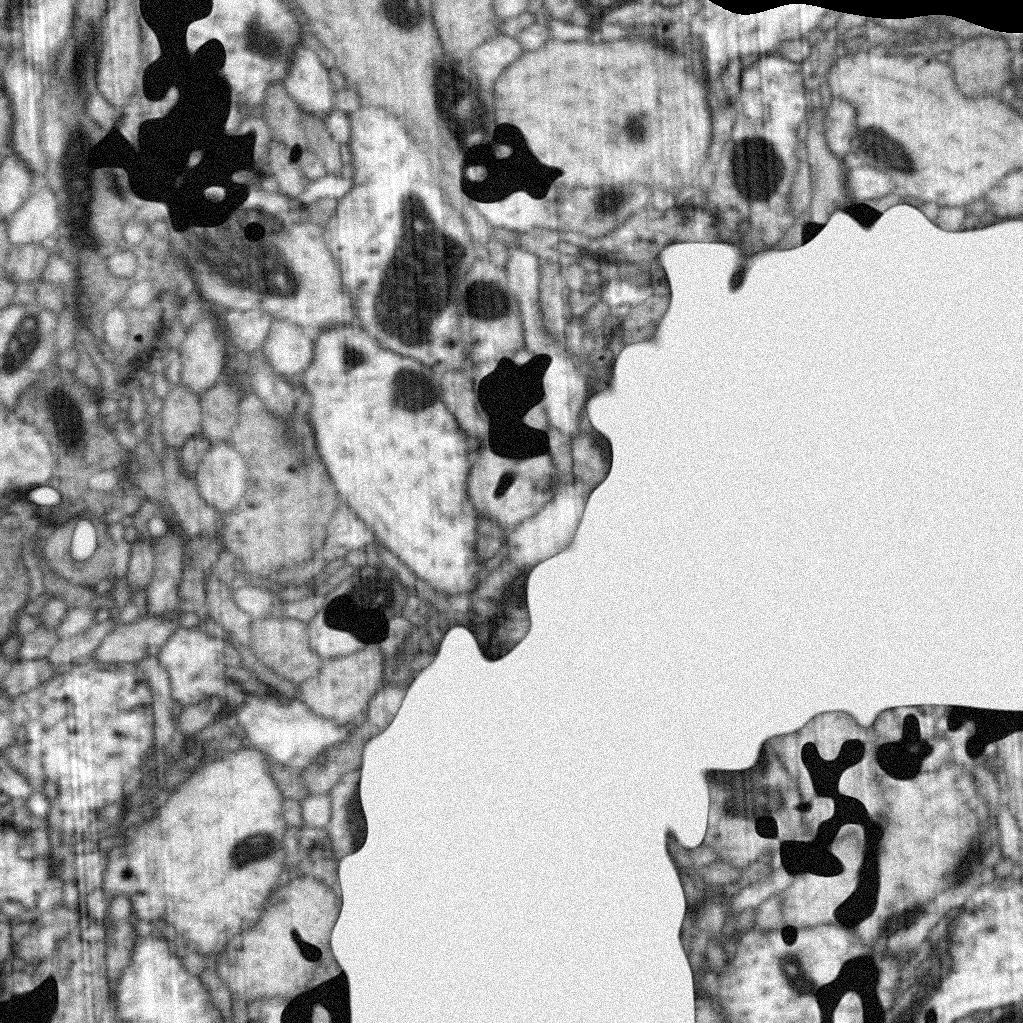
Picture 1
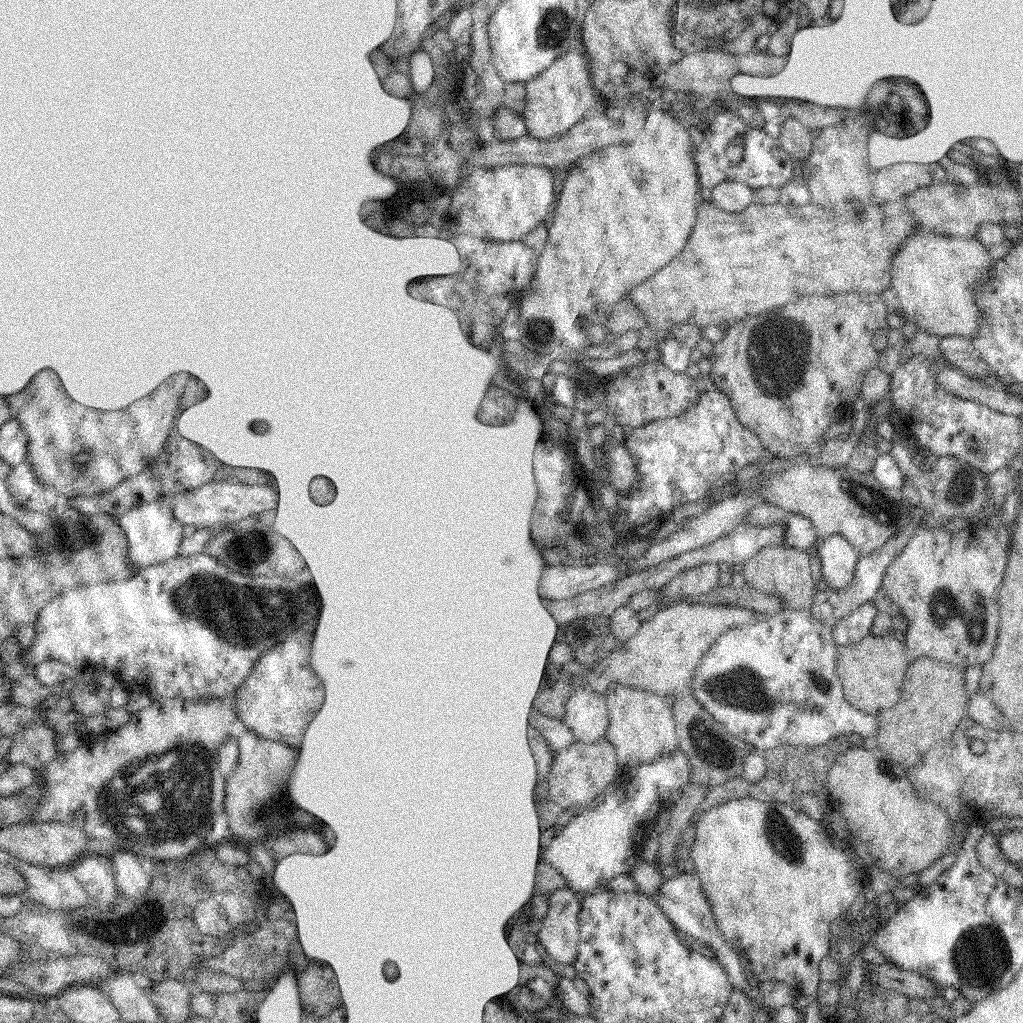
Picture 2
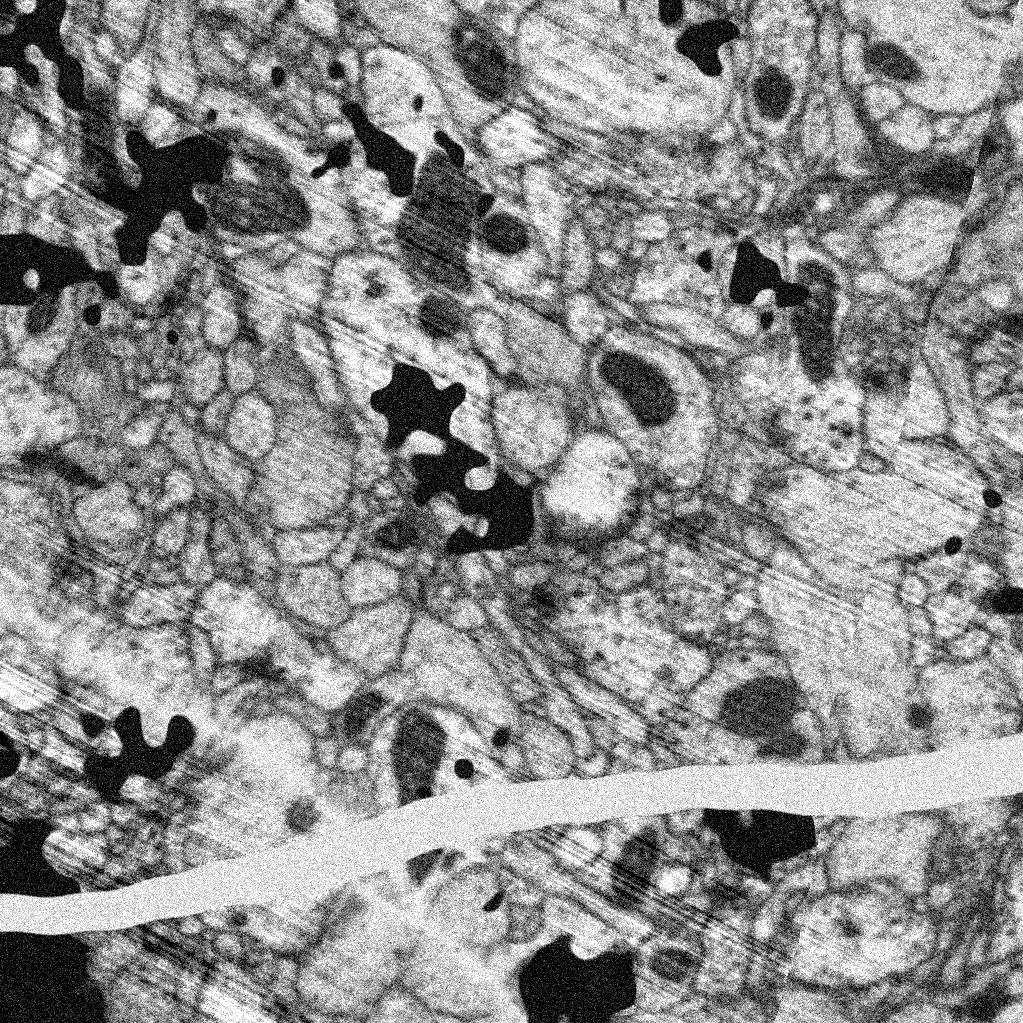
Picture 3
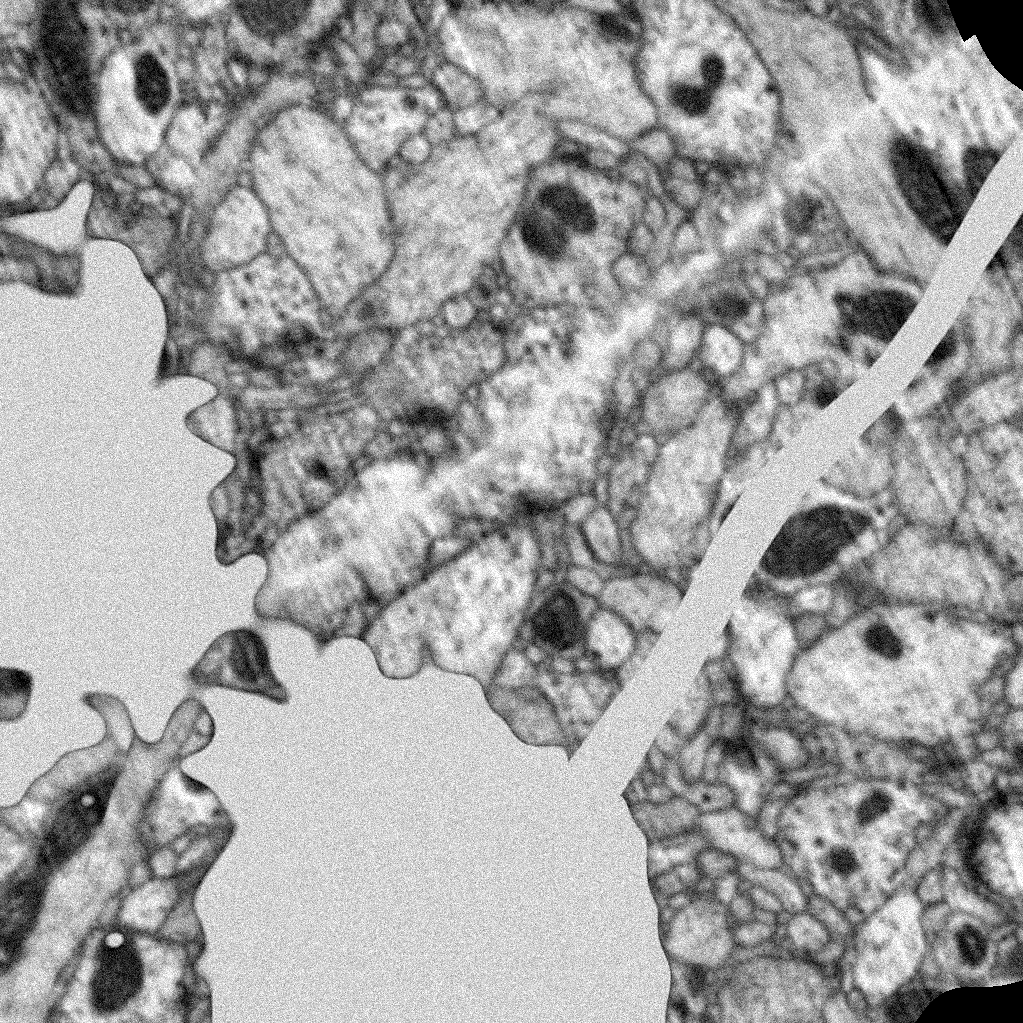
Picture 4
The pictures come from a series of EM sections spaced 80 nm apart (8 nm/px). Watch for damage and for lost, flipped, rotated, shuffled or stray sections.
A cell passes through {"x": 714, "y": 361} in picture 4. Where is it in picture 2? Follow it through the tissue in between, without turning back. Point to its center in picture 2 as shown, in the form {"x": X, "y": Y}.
{"x": 838, "y": 559}

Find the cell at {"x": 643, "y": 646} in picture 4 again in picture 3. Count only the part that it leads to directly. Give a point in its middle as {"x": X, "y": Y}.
{"x": 313, "y": 593}

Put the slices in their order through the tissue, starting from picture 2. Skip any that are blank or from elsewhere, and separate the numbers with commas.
2, 3, 1, 4

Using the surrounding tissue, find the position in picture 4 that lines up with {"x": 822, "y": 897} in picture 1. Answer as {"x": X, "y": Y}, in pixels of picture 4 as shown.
{"x": 629, "y": 106}

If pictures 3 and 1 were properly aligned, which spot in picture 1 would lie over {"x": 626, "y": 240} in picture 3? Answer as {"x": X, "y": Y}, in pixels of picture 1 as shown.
{"x": 602, "y": 305}

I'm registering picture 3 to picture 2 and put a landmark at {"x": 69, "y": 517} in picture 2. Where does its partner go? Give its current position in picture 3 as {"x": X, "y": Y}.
{"x": 501, "y": 57}

